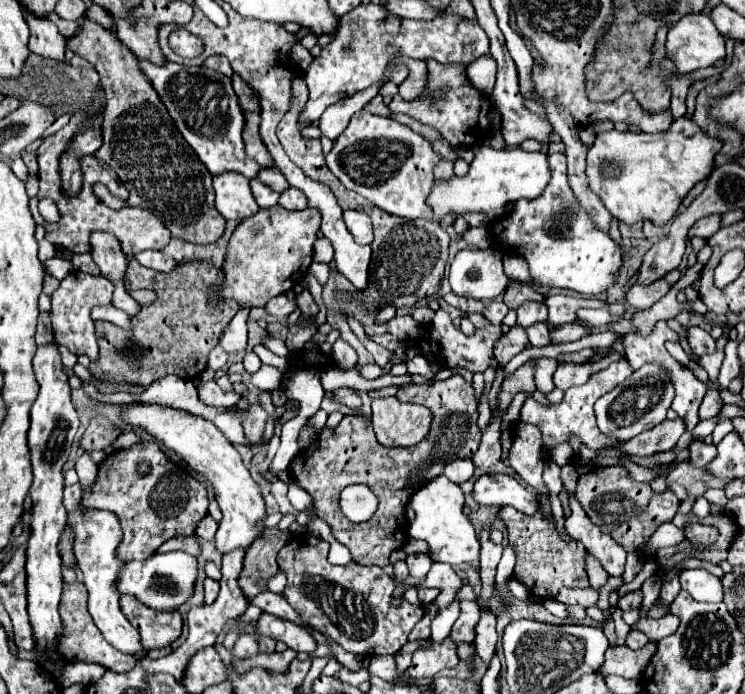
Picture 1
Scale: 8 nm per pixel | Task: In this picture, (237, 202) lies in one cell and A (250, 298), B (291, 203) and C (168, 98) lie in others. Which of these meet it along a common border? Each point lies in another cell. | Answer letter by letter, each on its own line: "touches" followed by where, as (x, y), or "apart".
A: touches (250, 216)
B: apart
C: touches (235, 172)

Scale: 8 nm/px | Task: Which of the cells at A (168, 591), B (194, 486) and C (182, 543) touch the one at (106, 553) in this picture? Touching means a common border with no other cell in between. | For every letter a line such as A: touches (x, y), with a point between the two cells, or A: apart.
A: touches (116, 578)
B: touches (114, 515)
C: apart

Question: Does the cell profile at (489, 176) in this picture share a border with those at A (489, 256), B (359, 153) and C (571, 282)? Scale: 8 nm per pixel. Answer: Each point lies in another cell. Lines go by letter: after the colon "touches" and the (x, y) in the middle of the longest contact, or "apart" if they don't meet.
A: apart
B: touches (427, 201)
C: touches (544, 186)

